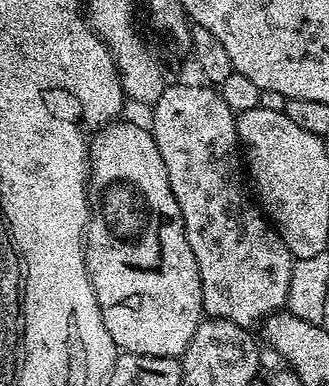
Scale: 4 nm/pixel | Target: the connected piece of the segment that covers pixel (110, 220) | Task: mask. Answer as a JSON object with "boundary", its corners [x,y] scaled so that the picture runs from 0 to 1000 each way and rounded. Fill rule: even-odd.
{"boundary":[[[347,311],[298,334],[271,368],[271,580],[258,598],[258,681],[307,790],[307,816],[359,909],[547,930],[617,829],[611,728],[593,653],[568,632],[556,560],[508,466],[508,425],[483,404],[462,345],[404,316]]]}

